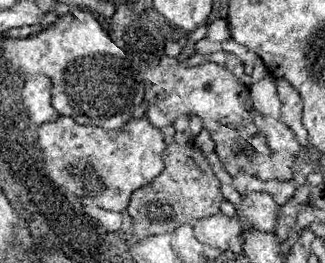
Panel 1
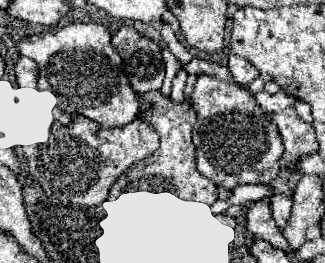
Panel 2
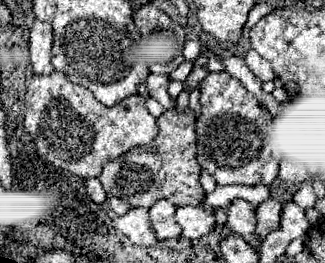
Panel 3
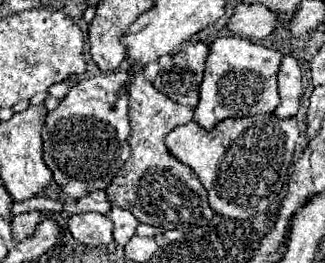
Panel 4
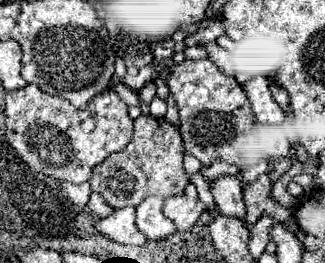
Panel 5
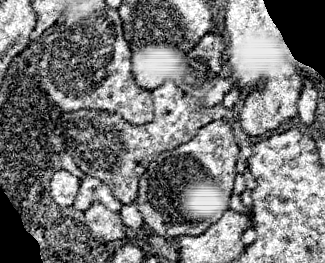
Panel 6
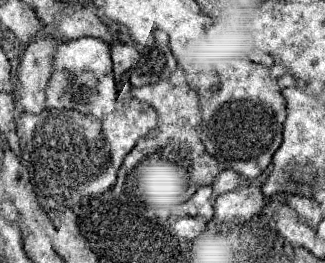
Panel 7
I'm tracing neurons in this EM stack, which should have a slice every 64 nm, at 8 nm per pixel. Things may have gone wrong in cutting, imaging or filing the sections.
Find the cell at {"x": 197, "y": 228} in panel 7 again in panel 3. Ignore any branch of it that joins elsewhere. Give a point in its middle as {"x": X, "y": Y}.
{"x": 134, "y": 225}

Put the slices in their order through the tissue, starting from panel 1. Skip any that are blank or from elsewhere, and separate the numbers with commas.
1, 5, 3, 2, 6, 4, 7

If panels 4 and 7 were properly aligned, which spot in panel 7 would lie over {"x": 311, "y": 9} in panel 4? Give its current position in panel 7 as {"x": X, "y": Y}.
{"x": 7, "y": 6}

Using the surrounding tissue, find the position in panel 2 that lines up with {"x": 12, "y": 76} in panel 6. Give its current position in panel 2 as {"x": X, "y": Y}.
{"x": 48, "y": 226}

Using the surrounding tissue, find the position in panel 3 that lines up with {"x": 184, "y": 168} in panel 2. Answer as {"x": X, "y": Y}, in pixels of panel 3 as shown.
{"x": 181, "y": 158}

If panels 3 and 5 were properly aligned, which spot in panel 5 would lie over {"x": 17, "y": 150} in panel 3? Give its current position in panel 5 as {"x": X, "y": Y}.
{"x": 2, "y": 166}

